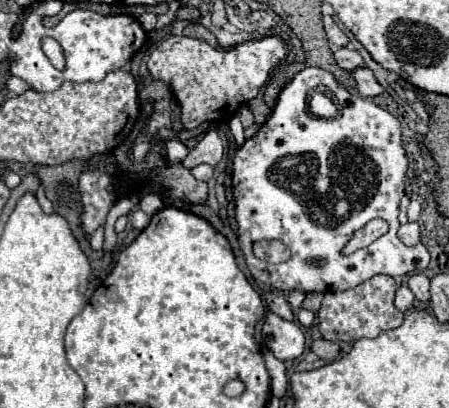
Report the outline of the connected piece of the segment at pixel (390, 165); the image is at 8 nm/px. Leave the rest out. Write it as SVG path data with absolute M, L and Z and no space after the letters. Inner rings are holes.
M304 68L300 70L290 84L280 92L276 106L268 120L260 126L260 130L248 138L236 152L233 159L232 193L235 202L235 219L238 224L238 240L244 252L248 270L258 282L272 286L278 292L340 292L358 286L360 282L376 276L402 276L412 274L414 270L424 270L430 262L428 248L424 244L416 244L408 248L398 240L398 206L404 196L404 180L408 170L408 160L402 146L402 126L394 114L374 104L370 98L362 96L342 96L340 92L340 108L342 116L332 120L312 118L308 112L308 92L318 86L334 86L340 92L340 84L336 78L322 68ZM372 218L384 218L390 224L390 230L374 240L368 248L358 250L350 256L340 254L342 246L350 240L350 236L368 224ZM262 238L276 238L284 242L292 258L284 264L268 264L260 262L252 254L252 244ZM316 260L324 260L324 264L314 264Z

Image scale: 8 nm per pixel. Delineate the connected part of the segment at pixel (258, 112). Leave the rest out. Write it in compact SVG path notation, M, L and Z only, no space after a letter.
M252 100L250 104L250 110L252 110L252 114L254 114L254 118L256 118L256 124L260 124L260 122L264 122L266 120L266 116L268 116L268 108L264 106L264 102L262 100Z

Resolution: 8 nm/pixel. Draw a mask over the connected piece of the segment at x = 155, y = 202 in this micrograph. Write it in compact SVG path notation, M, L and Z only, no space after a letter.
M144 194L142 200L140 200L140 210L144 210L148 216L156 214L160 208L162 208L162 200L156 196L156 194Z

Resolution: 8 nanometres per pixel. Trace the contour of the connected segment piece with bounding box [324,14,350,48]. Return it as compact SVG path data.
M324 14L324 28L326 28L326 34L328 34L328 40L334 48L344 48L348 46L348 36L344 34L344 30L340 30L340 26L334 22L334 18L330 14Z

